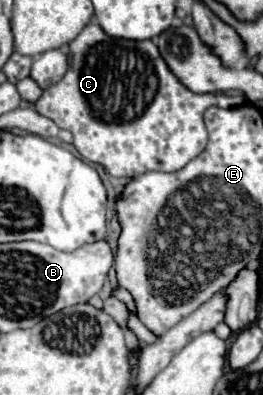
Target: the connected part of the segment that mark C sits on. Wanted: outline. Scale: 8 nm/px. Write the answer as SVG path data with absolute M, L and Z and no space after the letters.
M90 22L70 42L70 68L66 76L44 90L34 108L54 120L58 128L70 130L74 136L74 148L90 162L102 164L112 176L134 178L150 170L176 172L196 158L208 144L206 126L202 114L210 106L232 108L246 104L246 96L224 94L196 94L190 92L166 66L156 44L152 40L120 40L108 36L96 22Z

